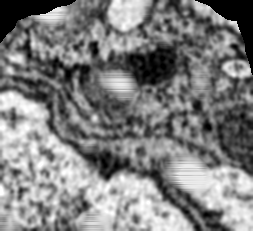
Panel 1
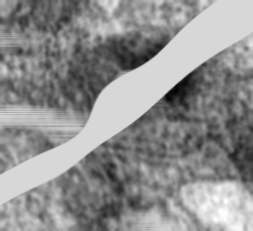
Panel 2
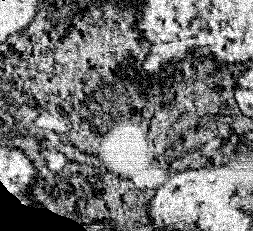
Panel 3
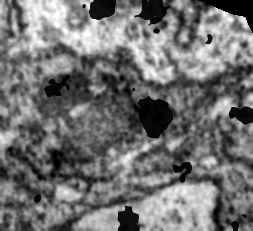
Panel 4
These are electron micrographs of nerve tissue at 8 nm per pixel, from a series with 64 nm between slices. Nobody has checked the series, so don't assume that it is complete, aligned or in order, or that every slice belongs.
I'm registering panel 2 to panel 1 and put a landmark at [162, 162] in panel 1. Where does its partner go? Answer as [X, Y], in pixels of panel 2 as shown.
[175, 177]

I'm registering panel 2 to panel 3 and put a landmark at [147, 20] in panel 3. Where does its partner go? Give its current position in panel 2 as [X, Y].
[135, 4]

